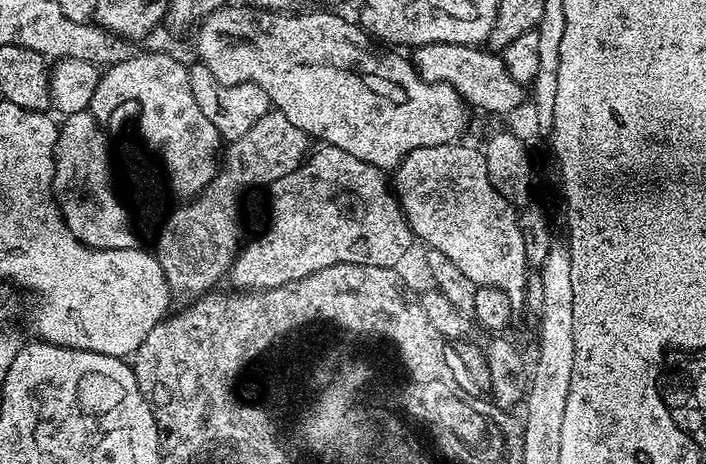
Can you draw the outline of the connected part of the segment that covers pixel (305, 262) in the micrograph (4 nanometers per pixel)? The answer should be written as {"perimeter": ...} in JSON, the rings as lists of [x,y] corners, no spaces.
{"perimeter":[[[321,143],[320,149],[313,151],[311,155],[305,159],[303,164],[299,164],[297,168],[290,174],[286,174],[282,178],[272,181],[270,191],[272,191],[272,205],[268,208],[268,225],[261,230],[260,236],[256,236],[252,241],[245,243],[240,251],[236,254],[236,260],[229,270],[226,280],[232,283],[231,287],[236,290],[246,292],[264,292],[267,288],[277,288],[278,286],[286,286],[290,282],[294,282],[298,278],[306,278],[310,274],[314,274],[318,270],[326,270],[326,266],[334,266],[335,264],[365,264],[366,266],[382,266],[383,268],[396,268],[399,260],[411,250],[414,245],[414,237],[412,228],[408,225],[408,219],[404,217],[404,209],[401,208],[399,199],[394,195],[393,189],[384,181],[385,173],[369,162],[364,162],[353,155],[348,154],[344,150],[340,150],[338,146]]]}

